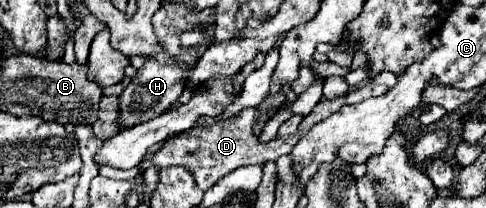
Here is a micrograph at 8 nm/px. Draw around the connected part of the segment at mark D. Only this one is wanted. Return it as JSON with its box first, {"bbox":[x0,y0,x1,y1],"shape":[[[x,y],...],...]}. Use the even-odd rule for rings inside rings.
{"bbox":[137,73,397,191],"shape":[[[381,73],[377,75],[375,79],[369,79],[369,83],[361,89],[351,89],[345,97],[339,97],[339,99],[323,99],[315,105],[315,109],[301,121],[299,129],[289,135],[289,137],[283,137],[283,139],[273,139],[269,143],[259,143],[255,133],[253,133],[253,127],[259,119],[259,109],[253,109],[253,107],[247,107],[243,109],[239,115],[235,117],[229,117],[229,119],[223,119],[223,121],[217,121],[213,125],[193,125],[191,129],[179,133],[179,135],[171,135],[167,141],[163,141],[161,149],[155,151],[155,153],[149,153],[137,167],[141,171],[149,169],[149,167],[171,167],[171,165],[181,165],[185,169],[191,169],[193,177],[195,177],[195,183],[199,185],[199,189],[207,191],[209,187],[213,187],[217,183],[217,179],[225,177],[227,173],[235,171],[237,167],[241,165],[253,165],[253,163],[261,163],[261,161],[275,161],[277,157],[281,155],[287,155],[291,151],[291,147],[319,121],[327,119],[329,115],[333,115],[335,111],[339,111],[343,107],[343,103],[357,103],[357,101],[363,101],[363,99],[369,99],[371,95],[383,95],[387,93],[389,87],[393,87],[393,81],[397,81],[397,75],[393,73]],[[203,171],[207,171],[207,175],[201,175]]]}

